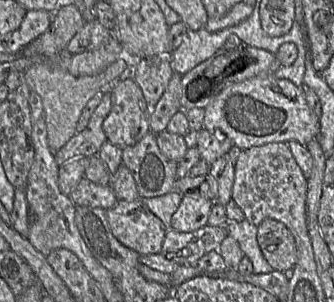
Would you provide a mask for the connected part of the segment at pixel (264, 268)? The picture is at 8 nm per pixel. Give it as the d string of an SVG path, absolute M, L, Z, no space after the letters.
M246 219L239 222L228 222L226 225L227 235L233 237L239 244L244 256L253 265L254 274L266 274L273 268L265 260L257 242L257 226Z

